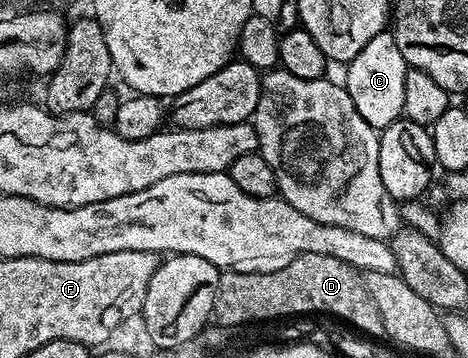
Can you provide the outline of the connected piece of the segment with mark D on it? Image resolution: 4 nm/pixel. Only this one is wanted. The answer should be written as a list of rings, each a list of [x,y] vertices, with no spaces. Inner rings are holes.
[[[306,253],[295,257],[290,265],[272,273],[242,273],[225,270],[220,277],[219,315],[223,323],[236,323],[241,319],[263,315],[277,315],[287,311],[313,311],[336,313],[357,331],[384,335],[382,317],[378,305],[370,297],[361,272],[339,260],[322,253]]]

